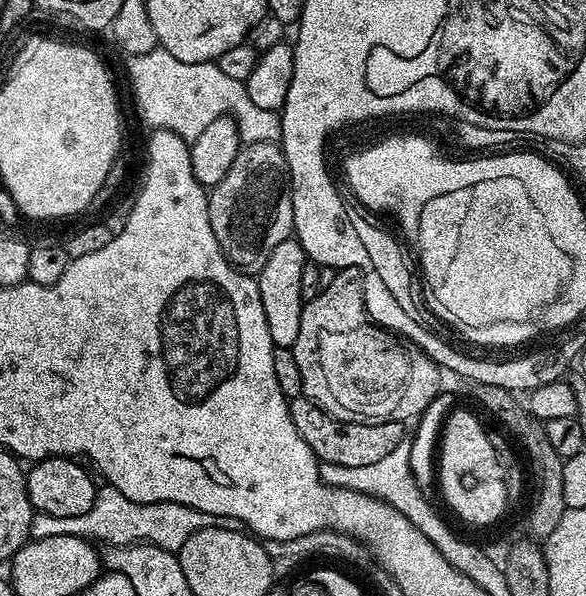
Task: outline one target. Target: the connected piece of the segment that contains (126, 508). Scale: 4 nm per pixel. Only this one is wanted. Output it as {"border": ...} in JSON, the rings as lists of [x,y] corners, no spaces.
{"border":[[[112,486],[97,488],[97,496],[93,500],[91,510],[87,514],[79,514],[71,518],[59,518],[49,516],[45,512],[37,512],[31,522],[30,537],[55,538],[59,534],[71,534],[72,536],[84,536],[90,541],[106,540],[109,546],[123,544],[154,544],[171,553],[178,553],[187,542],[191,534],[195,534],[204,528],[212,528],[215,518],[206,512],[200,512],[194,508],[183,506],[179,502],[155,502],[154,504],[140,504],[131,502],[121,491]]]}

